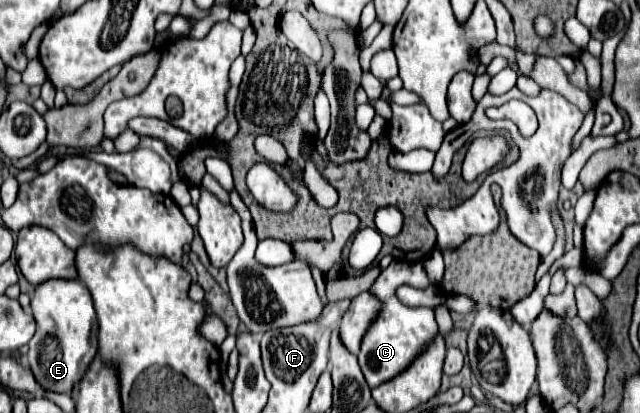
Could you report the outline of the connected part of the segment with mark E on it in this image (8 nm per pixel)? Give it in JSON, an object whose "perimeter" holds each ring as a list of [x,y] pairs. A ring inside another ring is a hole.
{"perimeter":[[[47,280],[31,298],[37,332],[29,340],[27,362],[45,392],[71,394],[95,356],[95,308],[89,290],[79,280]]]}

